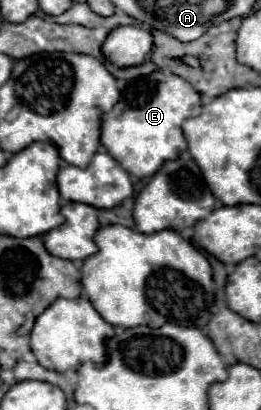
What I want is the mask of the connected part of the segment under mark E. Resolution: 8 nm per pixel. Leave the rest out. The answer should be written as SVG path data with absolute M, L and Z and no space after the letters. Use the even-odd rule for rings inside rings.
M155 71L125 83L117 105L101 117L101 145L129 175L151 177L165 161L177 159L187 149L181 123L199 113L201 97L185 79Z

